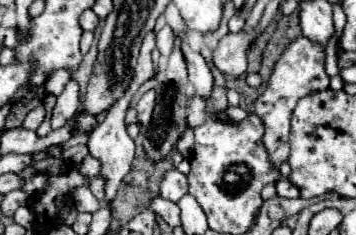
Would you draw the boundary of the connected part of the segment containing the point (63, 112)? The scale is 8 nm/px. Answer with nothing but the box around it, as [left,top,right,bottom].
[51,80,81,130]

